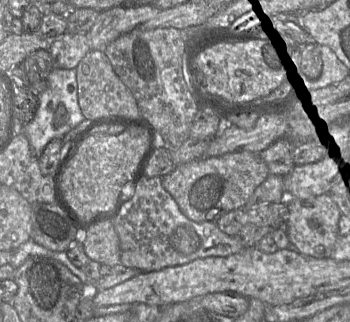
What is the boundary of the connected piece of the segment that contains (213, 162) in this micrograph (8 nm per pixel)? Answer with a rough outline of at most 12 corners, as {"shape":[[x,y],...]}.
{"shape":[[239,151],[178,165],[161,179],[188,219],[244,208],[269,174]]}

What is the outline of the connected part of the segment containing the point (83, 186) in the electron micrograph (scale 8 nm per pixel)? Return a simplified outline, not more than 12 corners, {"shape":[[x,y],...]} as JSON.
{"shape":[[144,128],[93,134],[60,178],[80,222],[112,211],[139,176]]}

